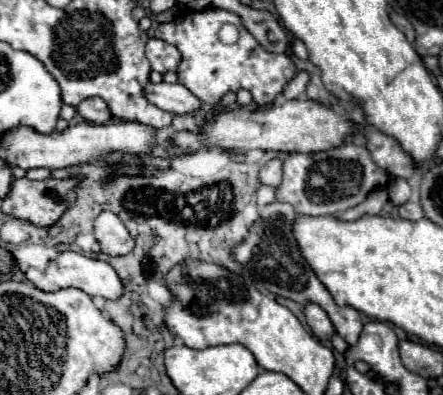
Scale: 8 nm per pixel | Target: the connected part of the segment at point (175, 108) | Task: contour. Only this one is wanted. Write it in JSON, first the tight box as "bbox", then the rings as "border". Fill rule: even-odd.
{"bbox":[146,83,202,115],"border":[[[148,83],[146,85],[146,99],[150,103],[154,103],[156,107],[174,113],[174,115],[192,115],[198,109],[202,109],[202,101],[198,101],[198,97],[194,97],[194,93],[190,93],[190,89],[186,89],[184,85],[176,83]]]}

